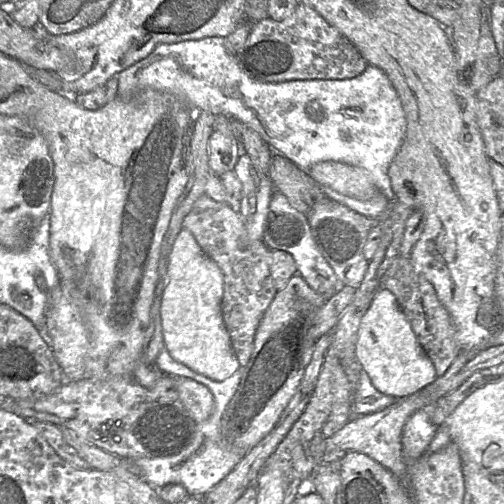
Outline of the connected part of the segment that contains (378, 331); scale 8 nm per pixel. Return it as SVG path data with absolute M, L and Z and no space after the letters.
M385 288L377 291L361 319L355 352L374 387L397 399L421 390L437 378L433 362L419 344L396 297Z

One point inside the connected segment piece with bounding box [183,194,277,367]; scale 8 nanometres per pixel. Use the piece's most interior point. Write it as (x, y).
(249, 289)

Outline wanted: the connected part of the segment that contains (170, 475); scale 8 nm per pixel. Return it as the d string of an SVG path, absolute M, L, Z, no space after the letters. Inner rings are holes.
M165 346L156 358L156 364L162 372L166 372L171 376L184 376L207 387L213 394L214 408L206 420L198 423L192 442L179 453L129 460L132 460L136 464L144 480L155 488L161 488L170 483L181 484L185 487L187 496L201 497L226 477L247 454L247 451L227 448L220 437L221 416L236 392L240 383L242 370L239 368L225 380L216 381L173 359Z

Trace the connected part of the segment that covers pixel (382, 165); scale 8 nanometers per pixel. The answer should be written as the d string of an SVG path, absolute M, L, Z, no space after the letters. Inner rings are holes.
M207 37L199 40L186 40L173 44L159 44L154 50L144 59L136 62L127 69L118 74L118 94L121 100L130 100L138 92L146 88L153 88L160 91L165 91L176 95L184 100L189 106L194 109L202 109L210 111L217 116L232 117L241 123L249 126L259 133L261 138L268 143L270 148L276 152L284 155L299 168L308 171L310 167L322 161L338 161L353 166L357 166L366 170L372 177L376 187L391 201L394 200L393 192L388 176L388 168L399 150L406 130L406 119L404 111L399 99L399 96L393 87L390 79L386 73L380 68L369 65L365 71L357 77L351 79L316 79L316 80L291 80L285 82L263 82L257 81L249 77L246 72L239 66L236 61L235 54L232 54L225 45L225 37Z

